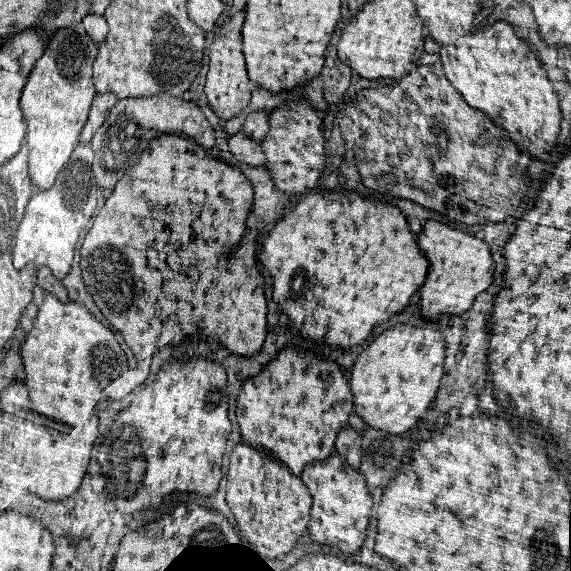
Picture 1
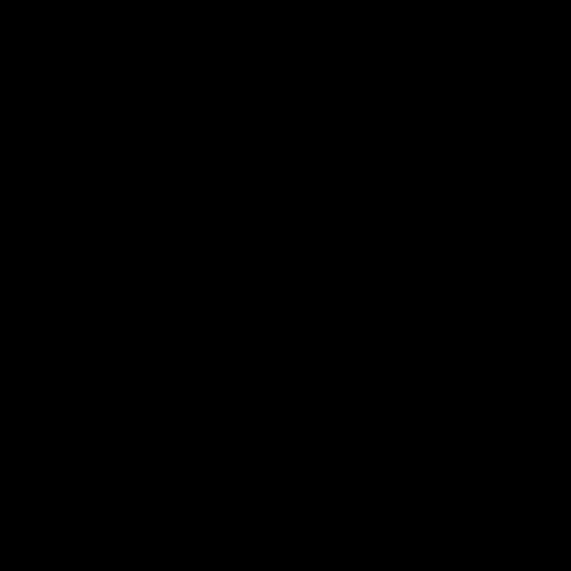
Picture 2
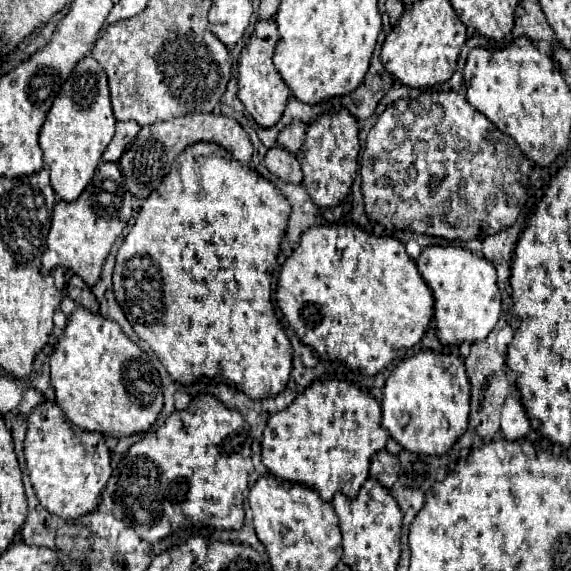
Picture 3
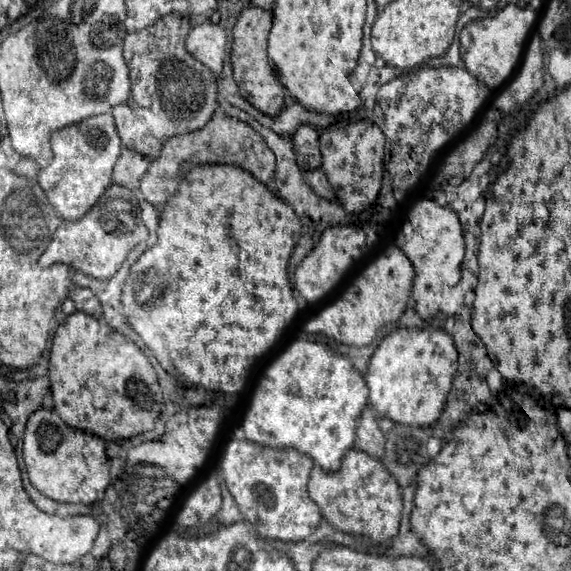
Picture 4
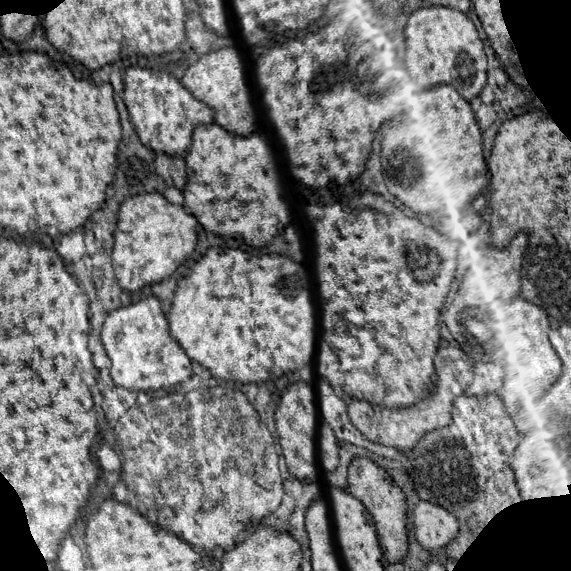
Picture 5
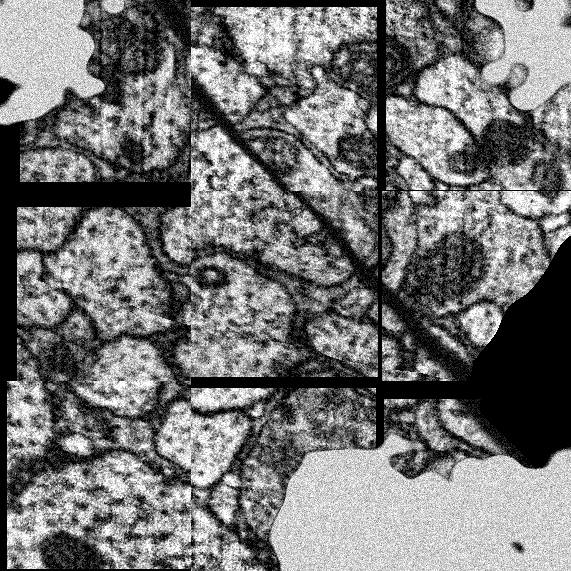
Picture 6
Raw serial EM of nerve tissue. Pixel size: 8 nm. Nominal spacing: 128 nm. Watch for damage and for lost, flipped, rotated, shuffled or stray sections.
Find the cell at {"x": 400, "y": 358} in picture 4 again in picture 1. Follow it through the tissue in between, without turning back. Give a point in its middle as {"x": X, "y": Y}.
{"x": 394, "y": 379}

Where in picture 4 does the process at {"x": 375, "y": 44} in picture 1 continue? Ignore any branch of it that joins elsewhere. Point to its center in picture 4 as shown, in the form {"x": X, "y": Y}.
{"x": 421, "y": 24}

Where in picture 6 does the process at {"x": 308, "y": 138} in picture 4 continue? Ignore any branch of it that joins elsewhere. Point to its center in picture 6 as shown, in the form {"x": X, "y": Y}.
{"x": 387, "y": 318}

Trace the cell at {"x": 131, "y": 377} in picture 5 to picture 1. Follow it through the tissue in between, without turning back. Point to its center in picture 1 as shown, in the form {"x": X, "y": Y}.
{"x": 461, "y": 272}

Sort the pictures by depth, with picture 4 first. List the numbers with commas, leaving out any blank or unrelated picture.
4, 5, 6, 3, 1

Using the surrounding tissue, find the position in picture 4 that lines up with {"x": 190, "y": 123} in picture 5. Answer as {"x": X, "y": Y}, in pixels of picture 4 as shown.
{"x": 337, "y": 485}

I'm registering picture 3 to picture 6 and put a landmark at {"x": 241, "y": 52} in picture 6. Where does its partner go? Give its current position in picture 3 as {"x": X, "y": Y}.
{"x": 43, "y": 338}

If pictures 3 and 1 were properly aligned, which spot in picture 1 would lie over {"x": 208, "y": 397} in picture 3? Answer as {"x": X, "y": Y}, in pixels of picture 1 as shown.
{"x": 189, "y": 350}

